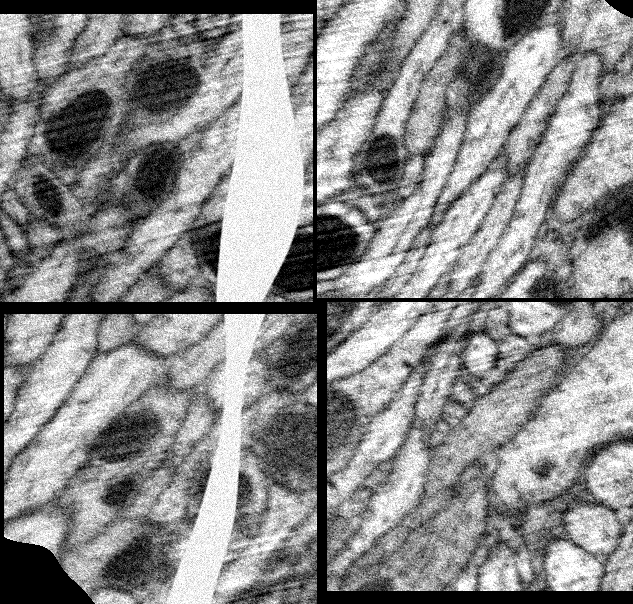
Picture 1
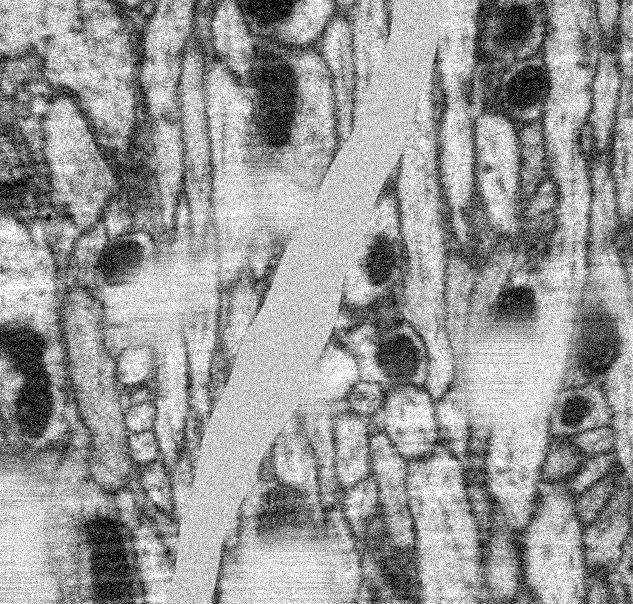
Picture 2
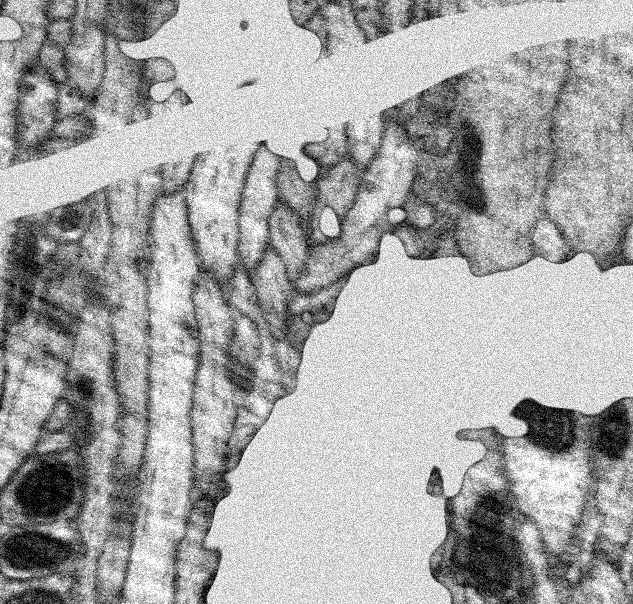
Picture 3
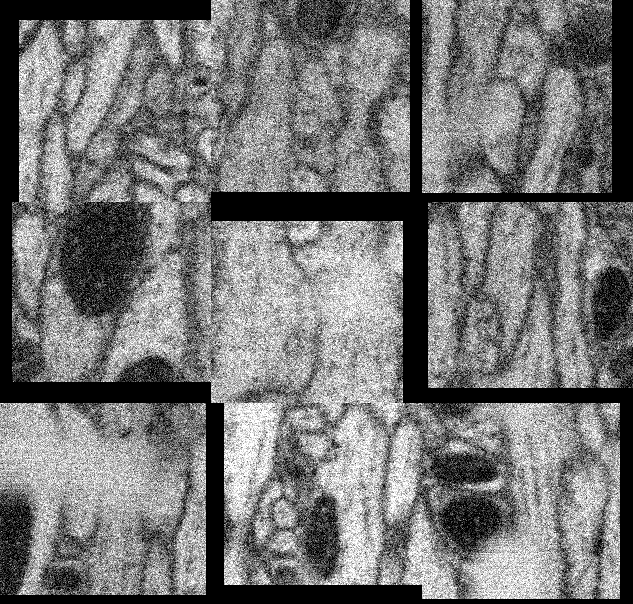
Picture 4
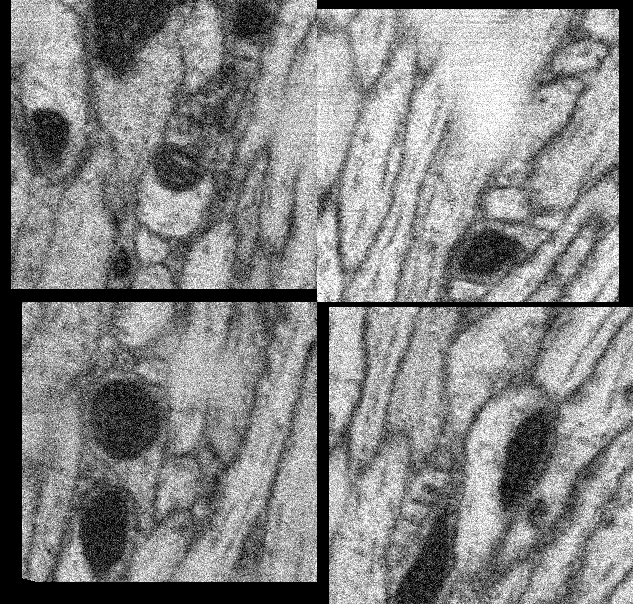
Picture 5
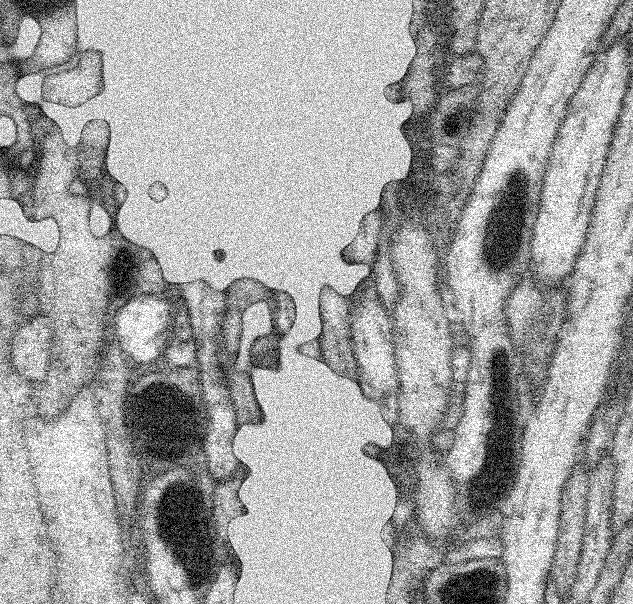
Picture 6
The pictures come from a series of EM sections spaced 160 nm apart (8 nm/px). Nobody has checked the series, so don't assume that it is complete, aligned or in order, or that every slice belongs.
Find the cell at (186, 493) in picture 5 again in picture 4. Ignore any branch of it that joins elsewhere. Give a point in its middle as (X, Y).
(523, 60)

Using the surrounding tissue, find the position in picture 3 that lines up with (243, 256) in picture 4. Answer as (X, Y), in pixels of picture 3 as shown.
(494, 213)

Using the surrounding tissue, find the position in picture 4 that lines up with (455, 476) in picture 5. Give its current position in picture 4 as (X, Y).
(66, 563)

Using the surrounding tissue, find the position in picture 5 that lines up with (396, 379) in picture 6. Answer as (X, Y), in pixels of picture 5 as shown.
(349, 479)

